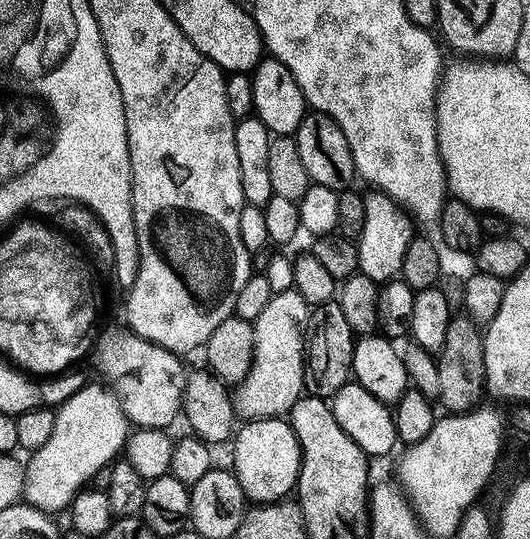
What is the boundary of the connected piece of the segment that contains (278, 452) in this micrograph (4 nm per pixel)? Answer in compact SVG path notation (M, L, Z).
M286 418L253 419L244 422L233 436L234 443L230 466L252 504L275 503L278 499L288 498L296 490L303 454Z

